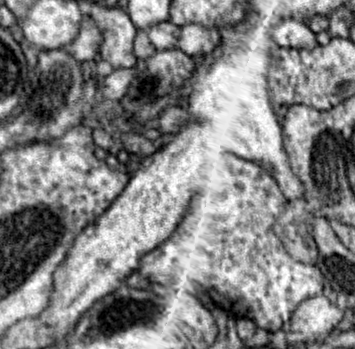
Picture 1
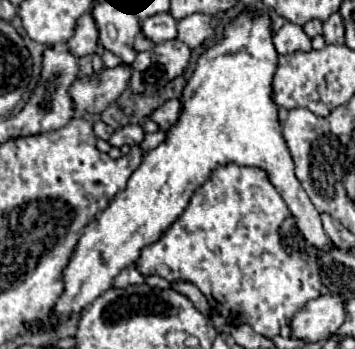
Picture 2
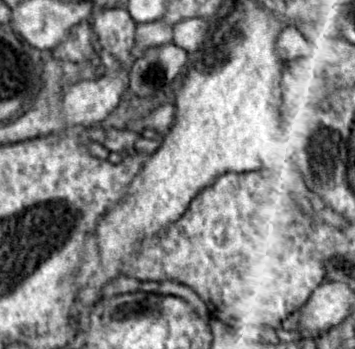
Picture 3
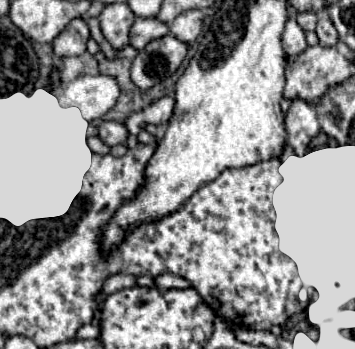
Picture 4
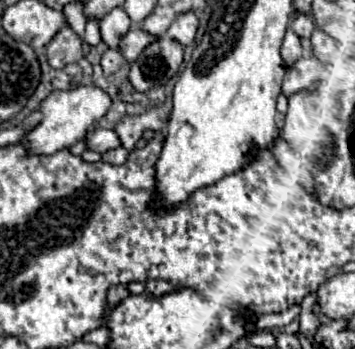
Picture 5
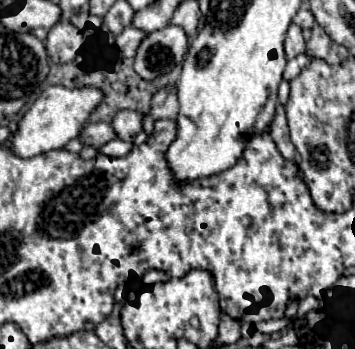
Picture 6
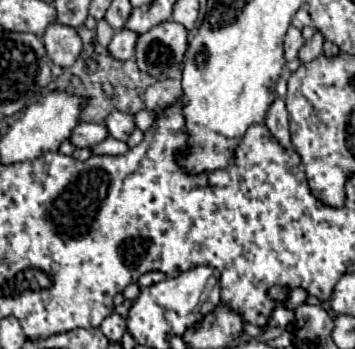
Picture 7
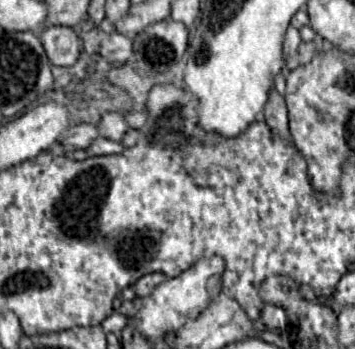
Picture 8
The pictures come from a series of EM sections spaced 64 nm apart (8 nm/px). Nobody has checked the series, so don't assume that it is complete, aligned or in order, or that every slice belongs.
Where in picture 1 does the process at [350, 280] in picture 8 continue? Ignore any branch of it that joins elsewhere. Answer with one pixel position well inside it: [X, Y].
[314, 321]

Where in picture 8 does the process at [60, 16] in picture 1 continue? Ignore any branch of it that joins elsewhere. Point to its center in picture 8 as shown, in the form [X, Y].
[11, 10]

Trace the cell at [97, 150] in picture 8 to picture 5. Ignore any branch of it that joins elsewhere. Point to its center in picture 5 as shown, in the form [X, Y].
[118, 156]

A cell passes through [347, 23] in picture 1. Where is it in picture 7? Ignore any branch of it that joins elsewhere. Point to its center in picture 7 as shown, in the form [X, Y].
[312, 48]

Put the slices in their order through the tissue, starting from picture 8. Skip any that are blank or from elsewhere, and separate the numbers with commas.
8, 7, 6, 5, 4, 3, 2, 1

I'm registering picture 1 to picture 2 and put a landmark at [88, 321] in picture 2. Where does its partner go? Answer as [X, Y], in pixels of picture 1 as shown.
[85, 327]

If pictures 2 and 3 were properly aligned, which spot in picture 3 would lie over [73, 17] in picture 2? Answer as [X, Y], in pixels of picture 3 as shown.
[72, 23]

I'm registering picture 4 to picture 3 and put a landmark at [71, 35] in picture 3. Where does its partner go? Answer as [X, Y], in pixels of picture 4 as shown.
[72, 29]

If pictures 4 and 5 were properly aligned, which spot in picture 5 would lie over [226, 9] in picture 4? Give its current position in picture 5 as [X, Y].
[223, 16]

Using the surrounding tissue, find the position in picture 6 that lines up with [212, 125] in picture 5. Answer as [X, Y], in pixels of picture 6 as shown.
[215, 118]

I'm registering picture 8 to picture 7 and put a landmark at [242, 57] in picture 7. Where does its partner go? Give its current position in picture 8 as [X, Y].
[242, 57]

